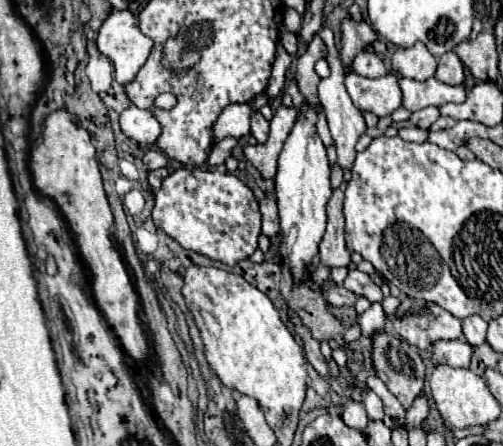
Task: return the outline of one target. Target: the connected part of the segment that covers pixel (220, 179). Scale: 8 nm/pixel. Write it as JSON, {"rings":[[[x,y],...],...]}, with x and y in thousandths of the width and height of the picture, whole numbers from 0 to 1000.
{"rings":[[[402,377],[346,381],[306,430],[310,457],[302,471],[306,502],[342,529],[362,556],[406,570],[453,596],[497,578],[513,556],[517,471],[501,426],[465,390],[437,390]]]}

